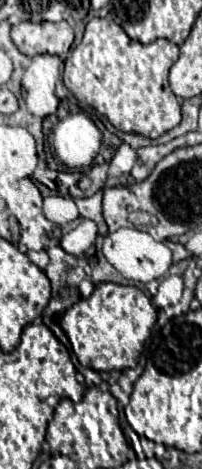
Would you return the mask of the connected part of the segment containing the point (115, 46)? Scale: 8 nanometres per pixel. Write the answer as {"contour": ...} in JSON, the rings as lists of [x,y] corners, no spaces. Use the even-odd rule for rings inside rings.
{"contour":[[[92,18],[86,24],[82,42],[64,60],[64,86],[76,96],[76,100],[92,106],[96,112],[106,116],[116,130],[140,134],[154,140],[156,136],[162,136],[164,132],[180,124],[180,104],[168,84],[168,70],[176,60],[178,46],[170,40],[160,38],[152,44],[140,44],[136,40],[130,40],[116,22],[106,18]]]}

